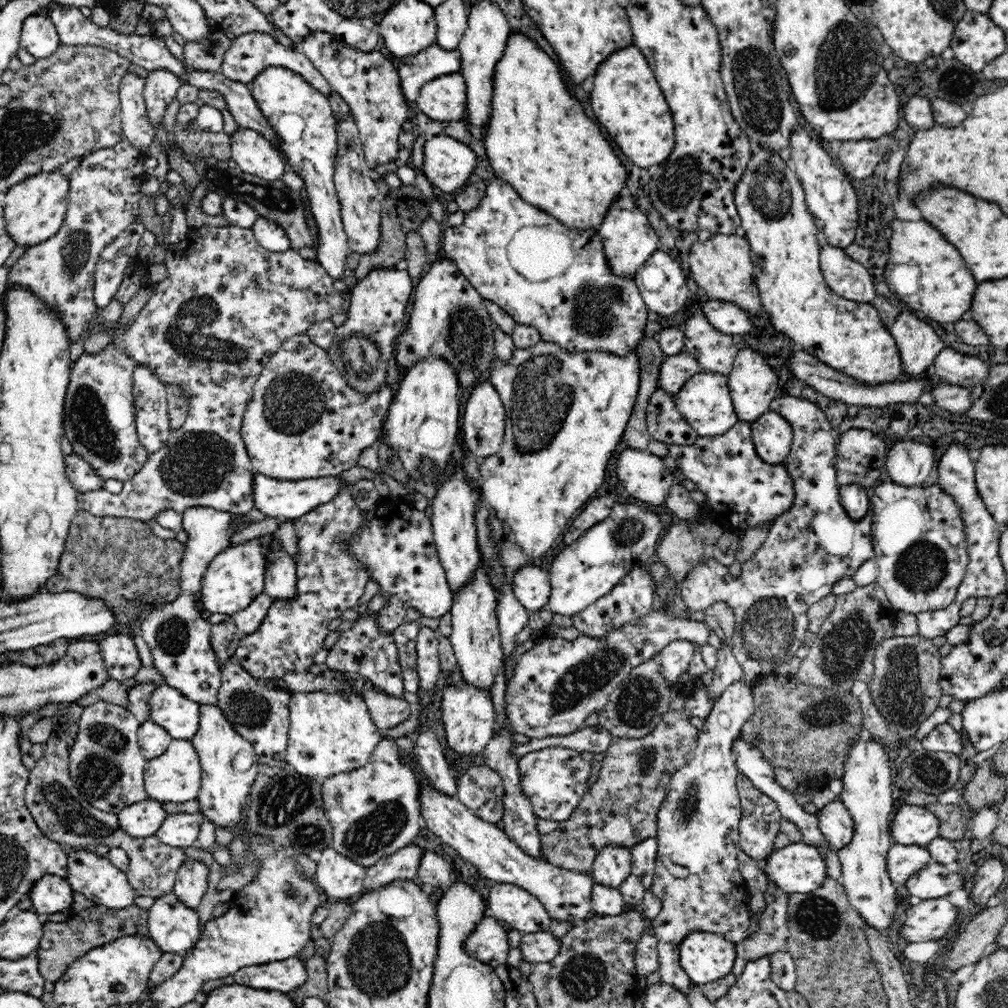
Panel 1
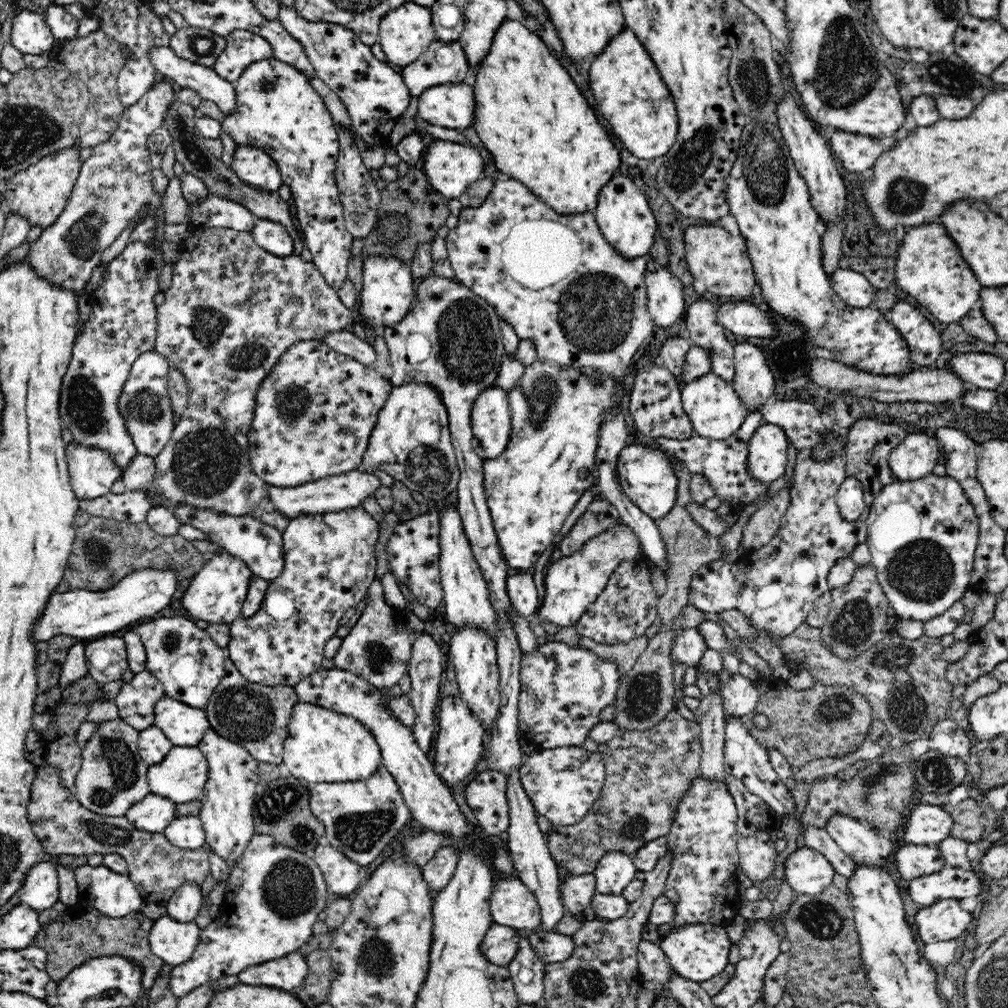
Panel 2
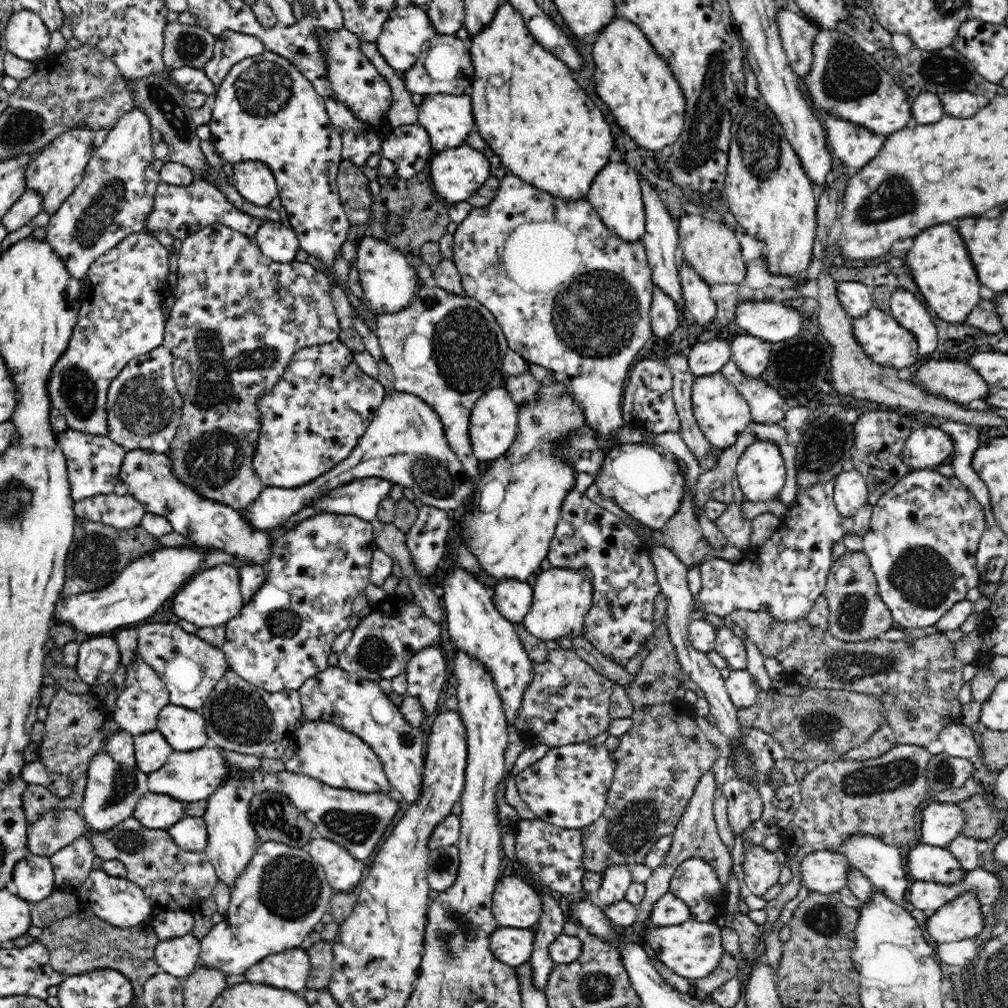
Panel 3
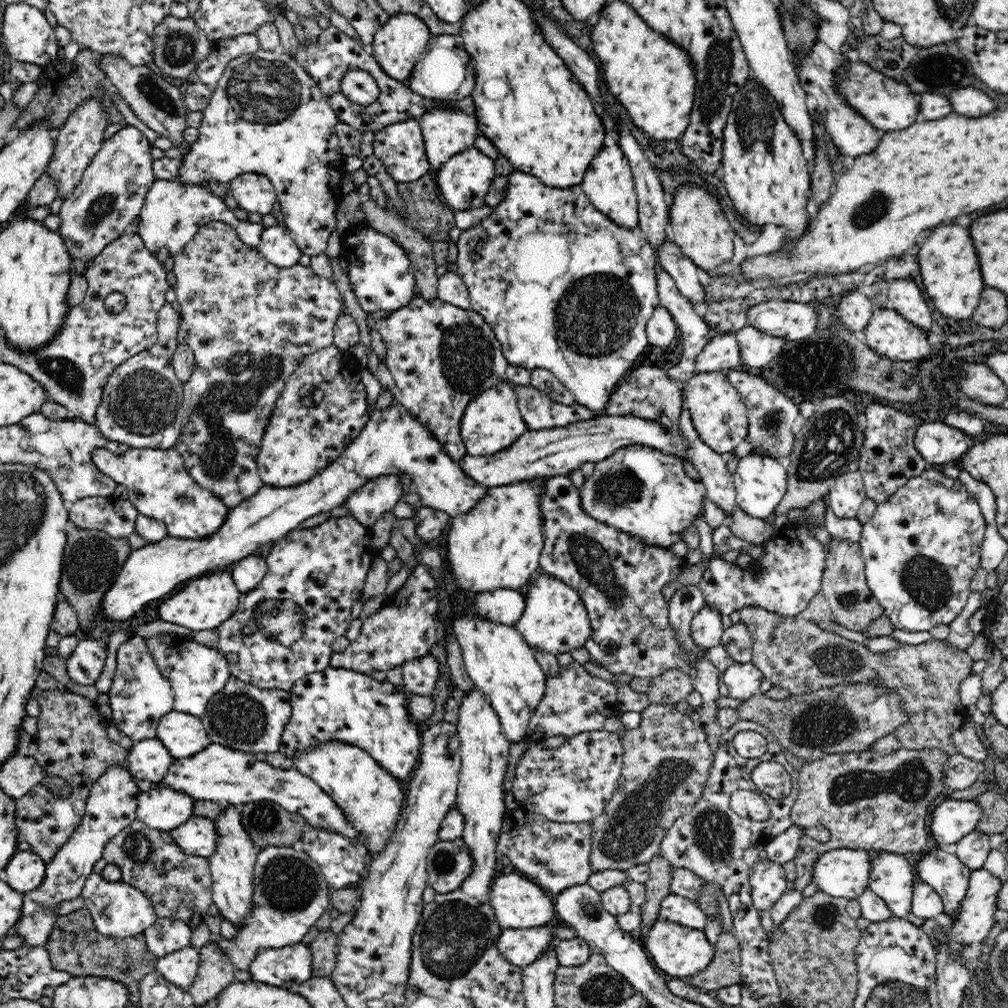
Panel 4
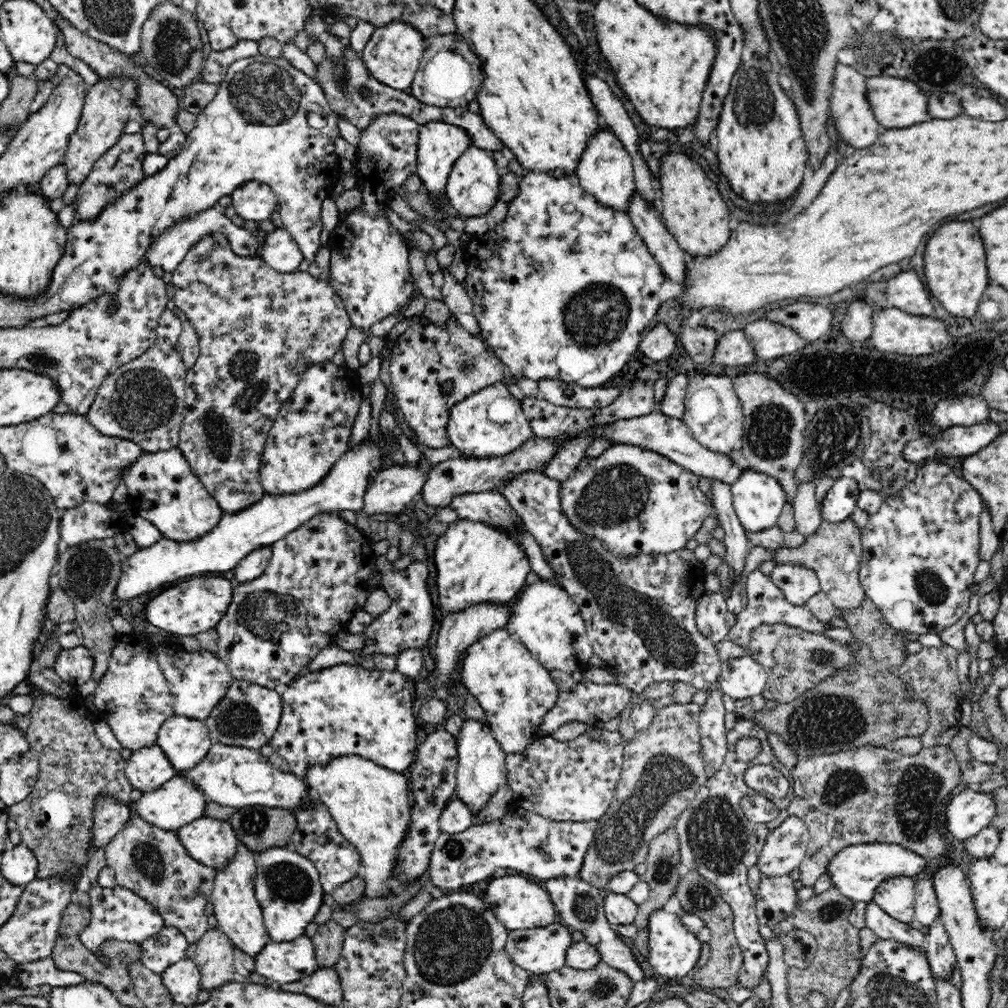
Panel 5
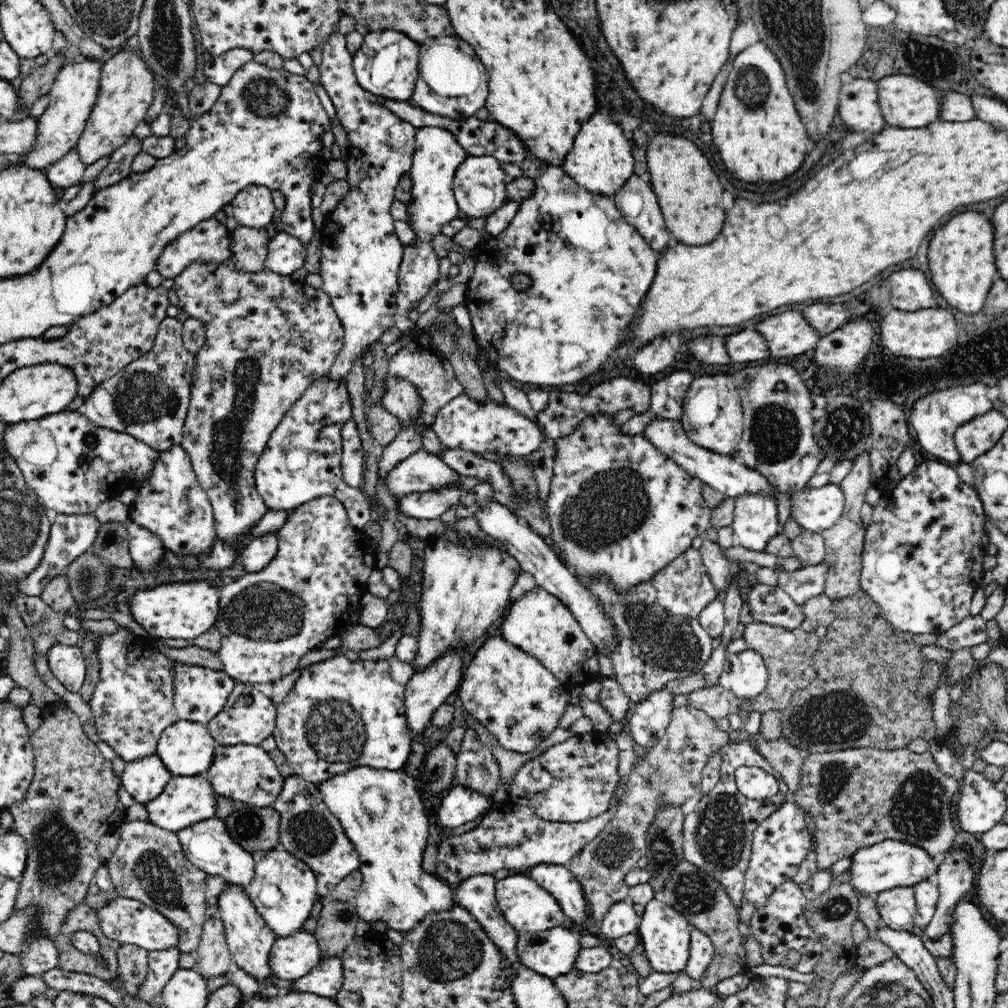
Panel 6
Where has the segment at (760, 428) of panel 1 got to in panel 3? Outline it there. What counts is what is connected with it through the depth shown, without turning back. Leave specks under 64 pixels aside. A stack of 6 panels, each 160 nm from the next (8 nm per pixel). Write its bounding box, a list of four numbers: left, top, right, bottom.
[736,441,786,503]

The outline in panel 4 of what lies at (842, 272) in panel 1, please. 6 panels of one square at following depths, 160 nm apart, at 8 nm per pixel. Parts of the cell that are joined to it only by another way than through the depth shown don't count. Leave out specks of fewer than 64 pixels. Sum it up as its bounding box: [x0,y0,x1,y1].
[840,292,873,334]

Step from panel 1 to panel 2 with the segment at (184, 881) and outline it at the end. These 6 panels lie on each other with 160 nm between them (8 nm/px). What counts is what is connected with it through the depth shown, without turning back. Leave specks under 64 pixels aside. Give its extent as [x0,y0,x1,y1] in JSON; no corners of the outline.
[165,884,203,923]

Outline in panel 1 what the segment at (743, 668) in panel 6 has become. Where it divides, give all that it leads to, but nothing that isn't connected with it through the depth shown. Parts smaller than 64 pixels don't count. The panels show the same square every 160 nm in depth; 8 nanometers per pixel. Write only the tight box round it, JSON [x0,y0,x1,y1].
[651,680,758,998]

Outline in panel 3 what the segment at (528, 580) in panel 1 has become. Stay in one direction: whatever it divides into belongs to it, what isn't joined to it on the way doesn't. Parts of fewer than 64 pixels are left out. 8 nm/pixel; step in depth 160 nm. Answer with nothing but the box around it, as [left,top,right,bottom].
[490,579,532,624]

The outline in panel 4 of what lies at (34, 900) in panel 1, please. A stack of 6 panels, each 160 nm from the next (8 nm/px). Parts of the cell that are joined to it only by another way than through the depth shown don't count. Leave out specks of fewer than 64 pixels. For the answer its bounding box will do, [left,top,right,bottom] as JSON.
[3,850,46,892]

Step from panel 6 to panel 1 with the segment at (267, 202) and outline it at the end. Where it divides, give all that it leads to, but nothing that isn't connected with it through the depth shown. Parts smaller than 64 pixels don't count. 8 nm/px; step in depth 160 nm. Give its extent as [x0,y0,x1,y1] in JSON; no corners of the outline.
[230,127,284,182]

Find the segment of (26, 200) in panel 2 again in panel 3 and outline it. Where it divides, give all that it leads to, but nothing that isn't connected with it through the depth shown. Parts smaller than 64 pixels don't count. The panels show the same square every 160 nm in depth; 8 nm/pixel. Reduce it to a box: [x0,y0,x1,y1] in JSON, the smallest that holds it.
[25,122,97,215]

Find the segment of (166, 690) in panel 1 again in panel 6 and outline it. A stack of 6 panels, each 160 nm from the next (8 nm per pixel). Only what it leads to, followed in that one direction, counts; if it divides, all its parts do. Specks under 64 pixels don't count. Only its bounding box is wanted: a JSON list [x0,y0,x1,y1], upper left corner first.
[156,718,217,777]

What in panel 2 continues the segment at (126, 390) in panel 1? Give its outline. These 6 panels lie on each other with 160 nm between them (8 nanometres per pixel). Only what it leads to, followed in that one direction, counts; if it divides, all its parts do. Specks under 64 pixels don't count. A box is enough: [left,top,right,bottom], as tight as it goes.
[62,240,165,469]

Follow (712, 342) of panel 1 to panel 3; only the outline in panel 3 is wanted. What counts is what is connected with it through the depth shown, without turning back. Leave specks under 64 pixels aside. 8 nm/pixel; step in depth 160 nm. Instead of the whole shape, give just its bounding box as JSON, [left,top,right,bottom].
[678,260,785,425]

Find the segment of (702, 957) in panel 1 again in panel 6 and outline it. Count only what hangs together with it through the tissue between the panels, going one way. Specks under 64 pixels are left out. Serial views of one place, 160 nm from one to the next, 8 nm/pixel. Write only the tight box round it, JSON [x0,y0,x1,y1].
[636,899,694,973]

